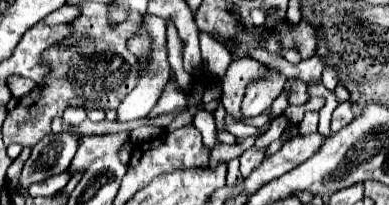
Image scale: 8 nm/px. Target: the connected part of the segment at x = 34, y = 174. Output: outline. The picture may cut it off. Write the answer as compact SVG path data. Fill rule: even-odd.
M61 133L61 135L47 135L43 137L31 151L21 175L19 185L29 189L33 183L45 181L57 173L65 173L69 163L77 151L75 135Z

